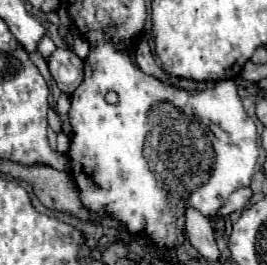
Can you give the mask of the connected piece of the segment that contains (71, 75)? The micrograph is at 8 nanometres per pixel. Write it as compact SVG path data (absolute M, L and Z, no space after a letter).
M57 49L49 59L49 71L57 87L67 95L83 81L83 61L71 49Z

